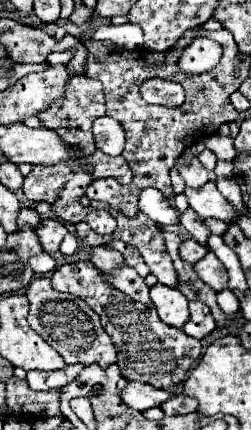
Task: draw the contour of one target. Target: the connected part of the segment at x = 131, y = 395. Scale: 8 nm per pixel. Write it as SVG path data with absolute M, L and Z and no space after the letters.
M131 382L131 386L127 386L121 392L123 402L139 412L153 408L153 406L161 406L165 400L169 400L173 396L175 394L169 390L161 390L161 388L155 388L151 384L143 384L143 382Z

